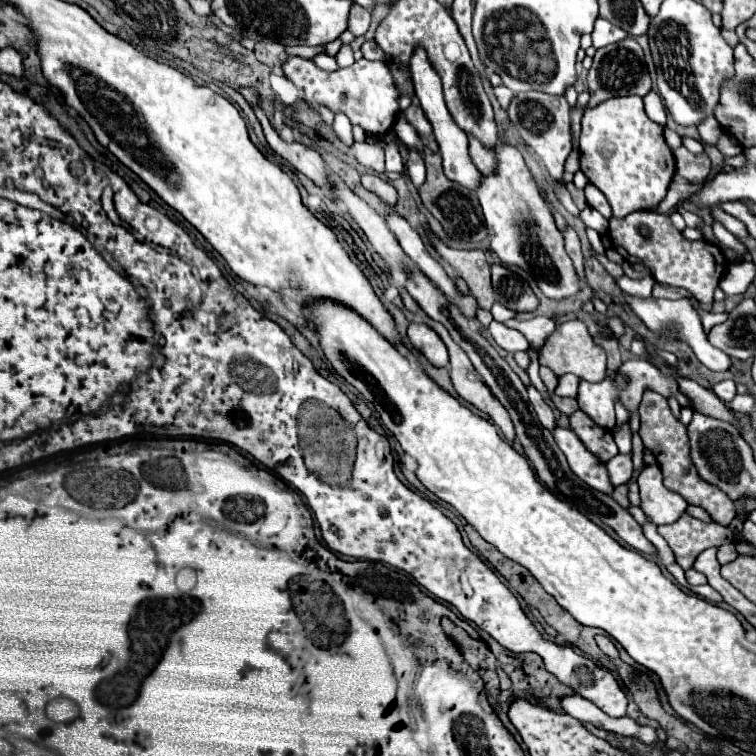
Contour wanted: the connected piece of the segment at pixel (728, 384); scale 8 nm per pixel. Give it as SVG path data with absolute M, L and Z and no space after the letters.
M720 381L720 383L716 383L712 387L712 391L722 399L722 401L730 401L730 399L734 399L734 395L736 395L736 385L734 385L734 381Z

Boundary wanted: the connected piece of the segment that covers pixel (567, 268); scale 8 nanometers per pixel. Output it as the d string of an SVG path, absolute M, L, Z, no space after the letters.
M498 145L494 153L498 157L498 173L492 177L482 177L482 187L476 191L484 209L492 251L502 263L518 265L520 269L528 271L548 299L562 301L578 295L582 285L572 259L564 249L564 235L558 231L554 215L540 195L540 189L526 167L522 153L512 145Z

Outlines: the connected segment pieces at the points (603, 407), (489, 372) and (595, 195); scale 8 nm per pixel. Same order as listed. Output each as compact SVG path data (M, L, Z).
M630 359L630 361L624 361L616 373L614 373L614 379L612 377L604 377L600 383L590 383L590 381L580 381L580 387L578 387L578 405L580 405L580 411L584 411L596 425L604 427L604 429L614 429L616 425L616 417L614 417L614 405L620 401L626 411L630 415L634 415L638 411L638 405L640 405L640 397L644 393L644 389L654 389L654 391L664 391L664 397L670 397L674 395L680 405L690 405L688 399L676 389L676 381L672 377L666 377L662 375L652 363L644 361L644 359Z
M410 263L410 279L406 281L406 289L408 289L408 293L416 299L416 303L426 311L428 317L432 317L434 321L442 323L442 325L450 331L452 339L466 351L466 355L470 357L474 369L482 375L484 383L490 387L490 391L492 391L492 393L500 399L500 403L506 407L506 411L510 413L512 423L514 423L514 427L516 427L516 437L518 437L518 441L522 443L528 461L530 461L532 467L536 469L538 479L540 479L558 499L562 499L562 501L566 501L568 505L576 507L576 509L582 511L584 515L594 515L594 517L598 517L604 525L612 527L612 529L616 531L616 535L618 535L624 543L628 543L632 549L656 557L656 555L658 555L658 549L644 537L642 527L636 523L636 519L634 519L626 509L622 509L612 497L606 497L604 493L594 493L594 489L590 489L588 485L582 485L582 481L578 481L578 477L574 477L574 473L570 473L570 469L568 469L568 465L566 465L566 457L562 457L562 453L560 453L560 449L558 449L558 445L556 445L552 433L540 425L540 421L538 421L538 417L536 417L536 413L534 413L534 407L532 407L530 401L528 401L528 391L526 391L524 383L520 381L520 377L518 377L518 375L510 369L510 365L494 351L494 347L488 343L488 339L486 339L484 335L480 335L480 333L476 331L476 327L474 327L470 321L466 321L466 319L458 313L458 309L454 309L454 305L450 305L450 301L446 301L446 297L442 297L442 291L436 289L436 285L430 283L430 281L418 271L418 267L416 267L414 263Z
M592 183L586 185L584 193L586 193L586 201L588 201L590 207L596 207L596 201L606 201L606 197L604 197L604 195L598 191L598 187L594 187Z

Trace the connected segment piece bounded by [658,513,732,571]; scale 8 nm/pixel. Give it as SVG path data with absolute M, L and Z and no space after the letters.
M682 515L672 525L660 525L658 533L666 539L676 555L678 565L686 571L692 567L698 553L708 547L720 547L732 541L732 531L714 523L702 523L690 515Z

